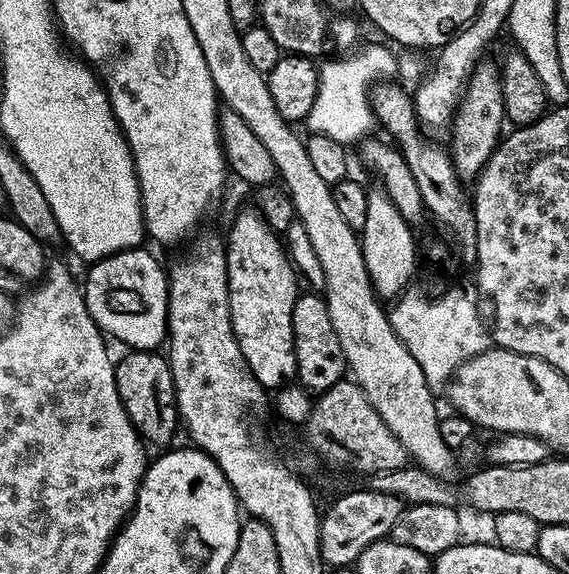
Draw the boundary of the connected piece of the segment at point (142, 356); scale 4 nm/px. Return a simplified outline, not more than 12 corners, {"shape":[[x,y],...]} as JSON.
{"shape":[[130,351],[116,391],[143,442],[180,429],[170,362]]}

